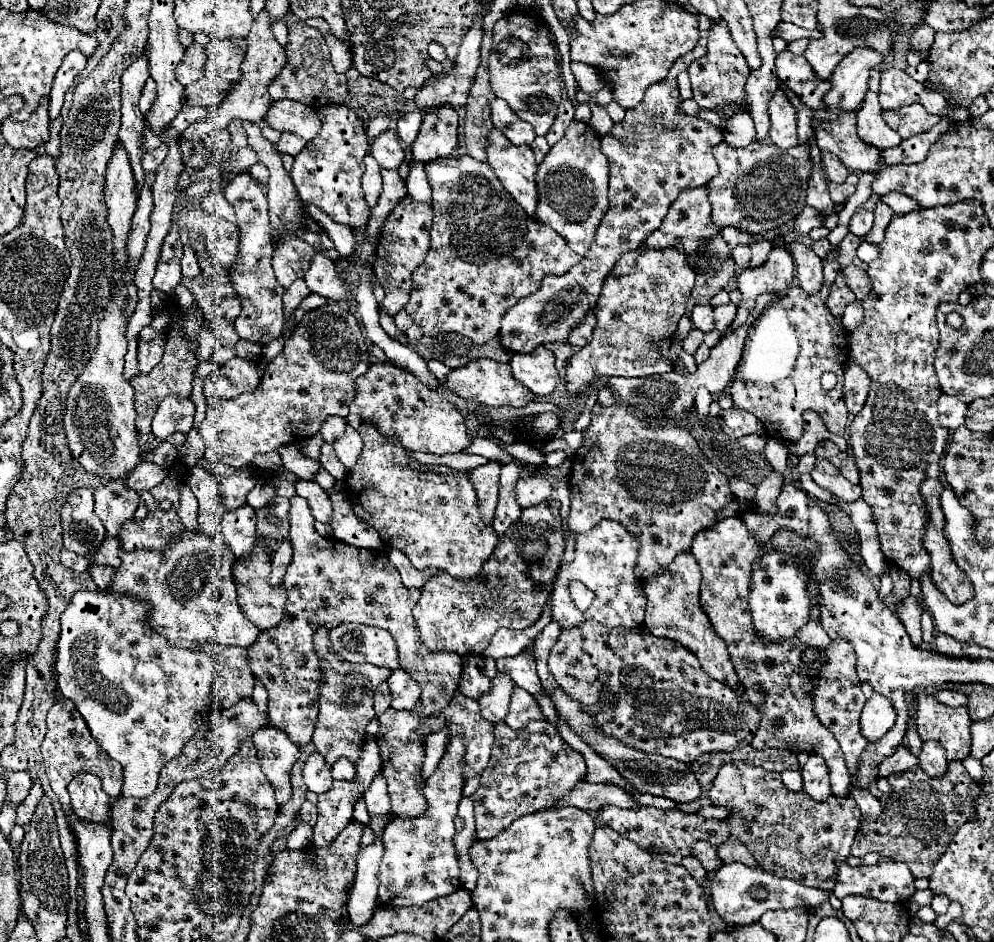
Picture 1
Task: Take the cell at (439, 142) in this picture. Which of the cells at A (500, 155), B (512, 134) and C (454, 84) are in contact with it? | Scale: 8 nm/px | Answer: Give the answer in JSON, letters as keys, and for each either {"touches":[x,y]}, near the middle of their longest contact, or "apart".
{"A":"apart","B":"apart","C":{"touches":[440,106]}}

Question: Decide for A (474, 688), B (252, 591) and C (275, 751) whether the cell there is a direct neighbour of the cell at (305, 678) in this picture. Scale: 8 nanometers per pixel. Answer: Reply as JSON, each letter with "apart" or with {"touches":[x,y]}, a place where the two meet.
{"A":{"touches":[461,673]},"B":{"touches":[283,610]},"C":{"touches":[285,734]}}

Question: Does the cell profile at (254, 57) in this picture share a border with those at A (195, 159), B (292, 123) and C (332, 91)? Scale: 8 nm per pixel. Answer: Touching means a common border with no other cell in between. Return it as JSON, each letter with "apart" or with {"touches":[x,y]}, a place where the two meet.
{"A":{"touches":[191,139]},"B":{"touches":[266,113]},"C":{"touches":[276,75]}}

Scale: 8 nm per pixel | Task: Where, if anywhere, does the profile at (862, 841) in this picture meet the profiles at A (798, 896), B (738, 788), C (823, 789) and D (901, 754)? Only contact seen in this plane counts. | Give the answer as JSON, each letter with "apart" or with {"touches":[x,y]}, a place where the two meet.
{"A":"apart","B":{"touches":[855,836]},"C":"apart","D":{"touches":[903,772]}}

